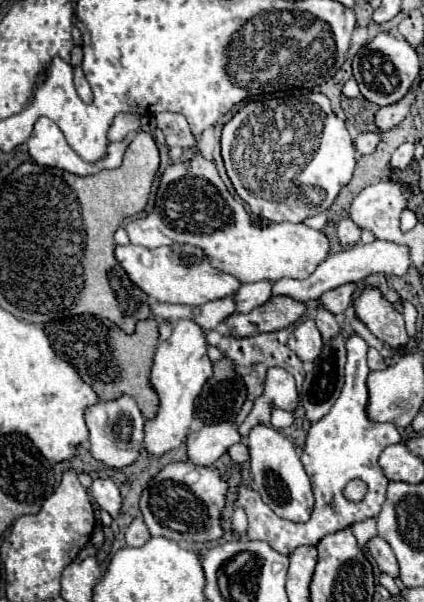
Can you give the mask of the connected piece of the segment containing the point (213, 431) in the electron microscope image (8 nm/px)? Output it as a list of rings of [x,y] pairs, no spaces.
[[[235,422],[209,424],[187,436],[187,454],[193,464],[211,466],[233,444],[239,444],[239,442],[241,442],[241,434]]]

